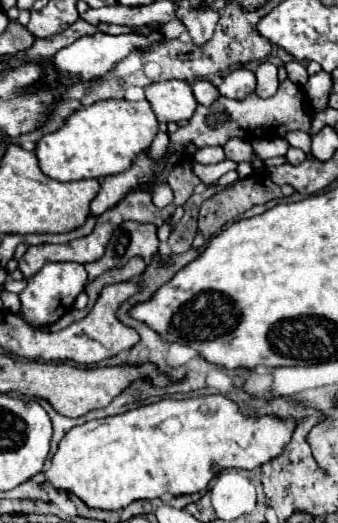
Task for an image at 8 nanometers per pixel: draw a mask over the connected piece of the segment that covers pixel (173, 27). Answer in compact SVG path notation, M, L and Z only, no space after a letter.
M171 20L171 22L165 22L165 24L157 24L157 26L161 26L161 30L165 30L165 40L177 38L185 30L185 26L179 20Z

